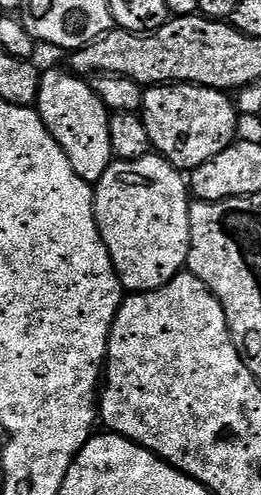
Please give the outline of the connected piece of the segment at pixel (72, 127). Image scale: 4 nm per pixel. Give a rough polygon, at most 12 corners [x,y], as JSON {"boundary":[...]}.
{"boundary":[[66,69],[43,70],[36,110],[85,183],[115,162],[111,112]]}

